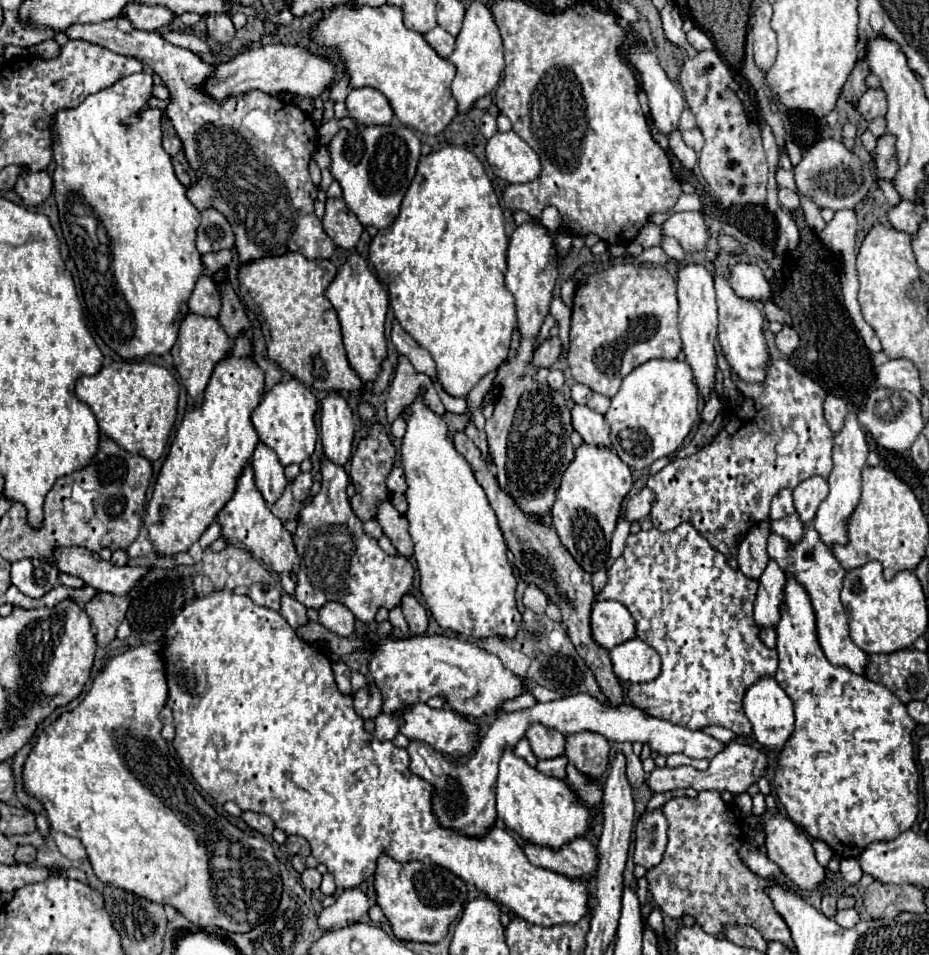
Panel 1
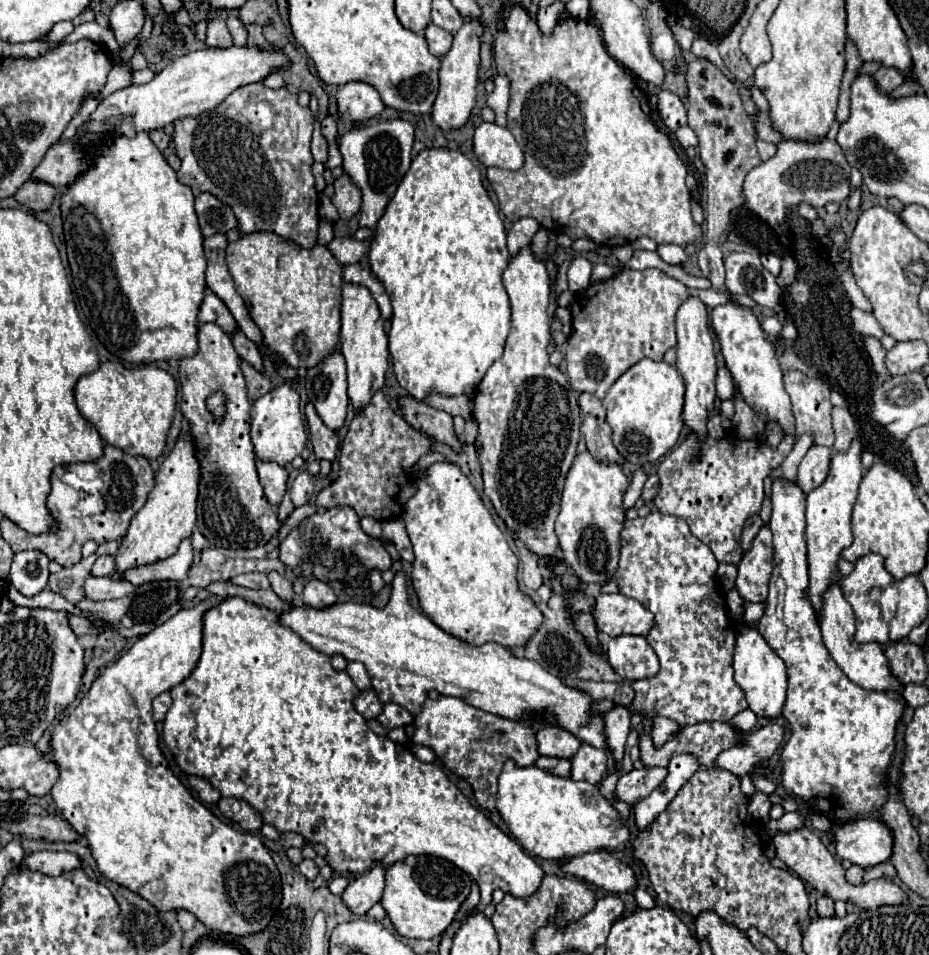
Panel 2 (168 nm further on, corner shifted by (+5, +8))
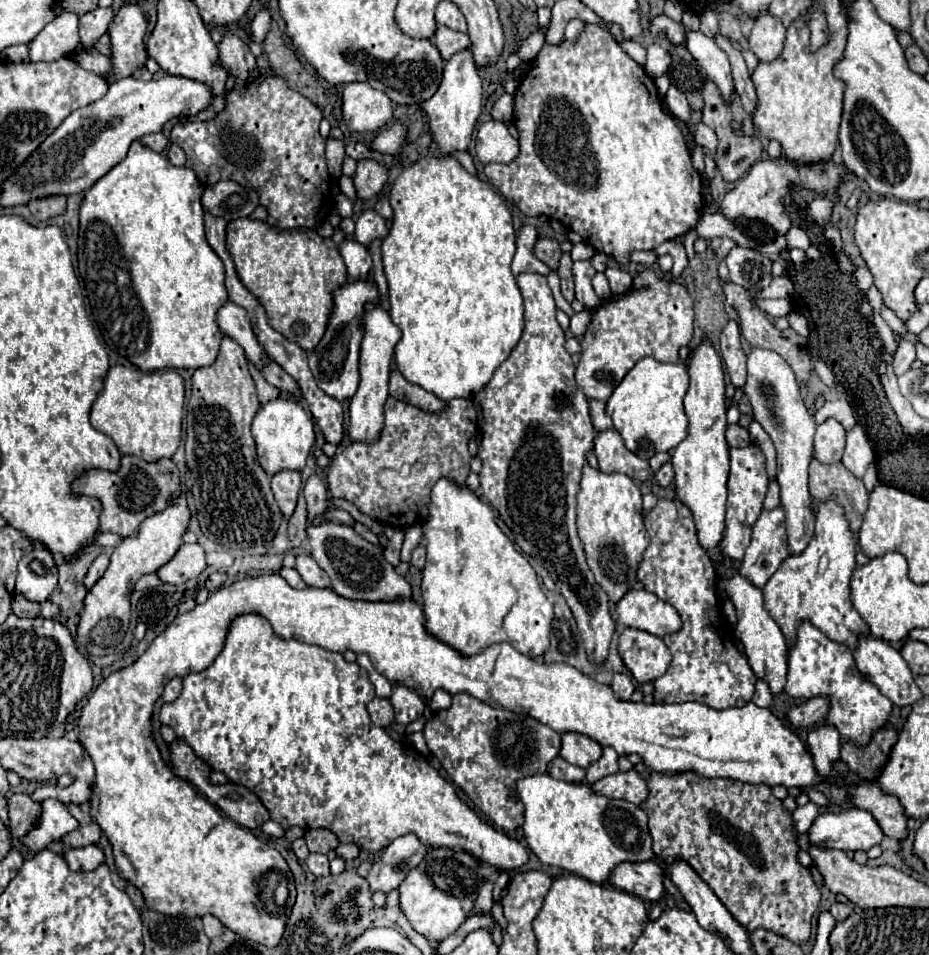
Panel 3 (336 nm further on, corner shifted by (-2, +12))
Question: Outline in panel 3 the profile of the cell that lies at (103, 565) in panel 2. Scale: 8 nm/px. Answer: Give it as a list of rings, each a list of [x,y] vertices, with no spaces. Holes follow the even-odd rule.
[[[100,554],[94,562],[92,562],[92,566],[90,566],[90,570],[88,570],[88,574],[86,574],[86,578],[84,578],[84,584],[86,584],[86,588],[92,588],[92,584],[96,584],[96,580],[100,580],[100,576],[106,572],[106,568],[108,568],[108,556],[106,554]]]

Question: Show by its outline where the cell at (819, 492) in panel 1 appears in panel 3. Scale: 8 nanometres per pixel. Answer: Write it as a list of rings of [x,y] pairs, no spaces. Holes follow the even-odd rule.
[[[826,420],[816,428],[814,436],[814,458],[822,464],[836,464],[842,458],[846,442],[846,430],[836,420]]]

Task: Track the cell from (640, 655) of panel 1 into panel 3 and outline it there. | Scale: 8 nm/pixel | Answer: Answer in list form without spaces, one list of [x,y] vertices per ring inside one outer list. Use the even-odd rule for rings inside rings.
[[[624,628],[620,634],[618,654],[638,684],[660,678],[672,662],[672,654],[662,638],[634,628]]]

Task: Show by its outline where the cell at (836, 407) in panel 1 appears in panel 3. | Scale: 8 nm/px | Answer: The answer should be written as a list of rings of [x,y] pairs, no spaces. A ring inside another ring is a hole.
[[[856,424],[852,430],[846,432],[846,448],[844,448],[844,456],[842,456],[842,464],[858,478],[864,476],[868,464],[874,460],[874,452],[872,446],[864,434],[864,430],[860,428],[860,424]]]

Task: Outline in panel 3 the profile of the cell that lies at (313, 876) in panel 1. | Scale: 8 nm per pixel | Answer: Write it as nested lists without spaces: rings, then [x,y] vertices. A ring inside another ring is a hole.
[[[310,854],[308,860],[306,860],[310,872],[314,876],[330,876],[330,870],[328,870],[328,858],[324,854]]]

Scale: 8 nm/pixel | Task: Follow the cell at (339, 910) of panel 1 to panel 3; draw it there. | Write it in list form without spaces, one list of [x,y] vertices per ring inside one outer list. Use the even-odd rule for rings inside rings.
[[[406,834],[396,838],[370,868],[366,880],[370,884],[370,892],[390,892],[400,886],[404,876],[422,862],[426,854],[426,846],[414,836]]]

